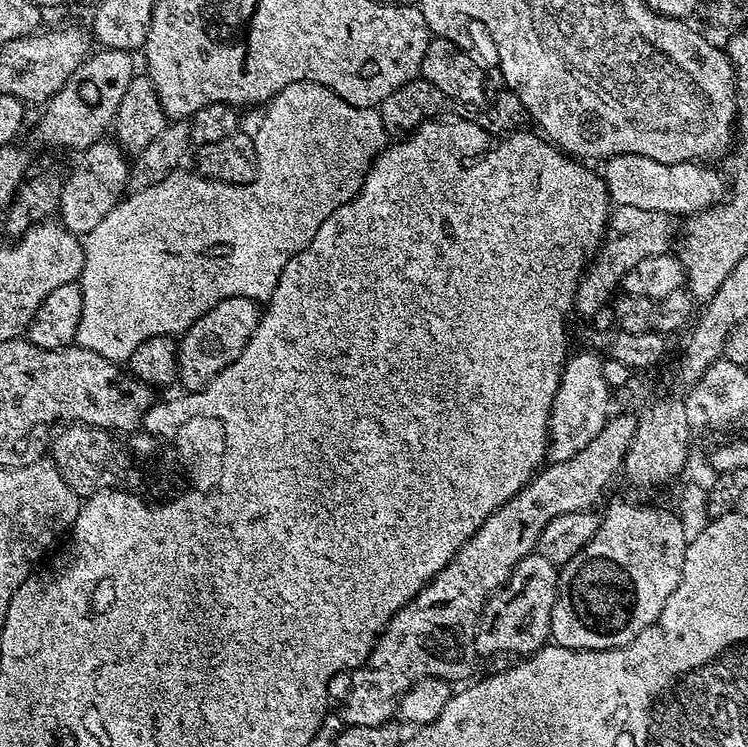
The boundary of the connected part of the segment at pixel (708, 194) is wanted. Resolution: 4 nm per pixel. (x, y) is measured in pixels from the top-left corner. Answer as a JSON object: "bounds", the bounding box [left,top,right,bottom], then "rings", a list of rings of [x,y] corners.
{"bounds":[602,154,725,218],"rings":[[[622,154],[603,161],[602,175],[613,205],[638,206],[638,210],[654,210],[673,218],[684,218],[694,212],[705,212],[725,199],[725,177],[708,167],[696,162],[667,164],[654,162],[654,158],[642,154]]]}

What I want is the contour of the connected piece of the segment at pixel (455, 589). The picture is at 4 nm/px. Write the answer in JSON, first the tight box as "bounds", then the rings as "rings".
{"bounds":[345,412,636,726],"rings":[[[624,412],[621,416],[613,415],[602,426],[602,434],[586,446],[586,450],[578,450],[574,458],[566,458],[566,462],[549,463],[541,467],[523,490],[514,498],[506,501],[502,507],[496,508],[482,526],[463,546],[450,558],[447,566],[426,585],[419,594],[410,598],[406,606],[402,606],[390,618],[390,622],[380,633],[372,648],[370,659],[351,673],[352,685],[348,688],[348,709],[345,710],[345,721],[349,725],[378,726],[379,723],[391,721],[397,715],[400,699],[418,681],[427,676],[437,676],[449,682],[467,681],[472,672],[472,663],[478,657],[476,646],[476,629],[480,622],[480,609],[490,599],[493,592],[498,591],[510,578],[512,569],[518,566],[522,558],[536,551],[539,535],[552,518],[570,511],[587,512],[592,503],[608,488],[608,483],[623,469],[624,456],[630,450],[632,439],[636,433],[635,415]]]}

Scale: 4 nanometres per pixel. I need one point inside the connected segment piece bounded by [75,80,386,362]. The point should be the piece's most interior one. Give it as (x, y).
(152, 267)

